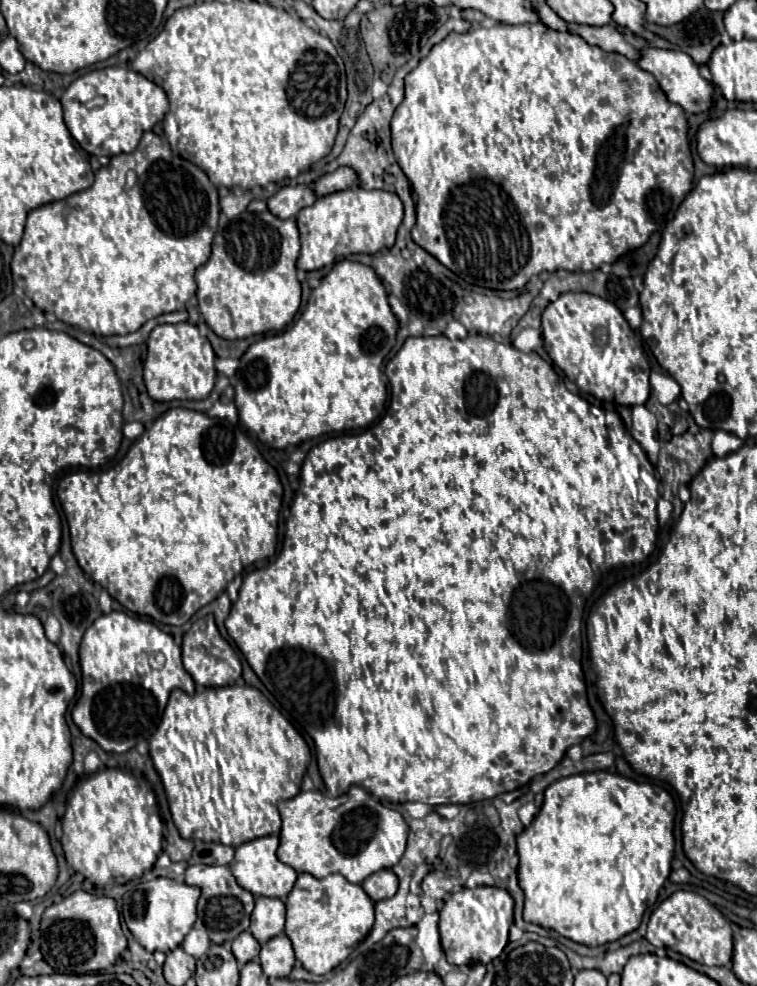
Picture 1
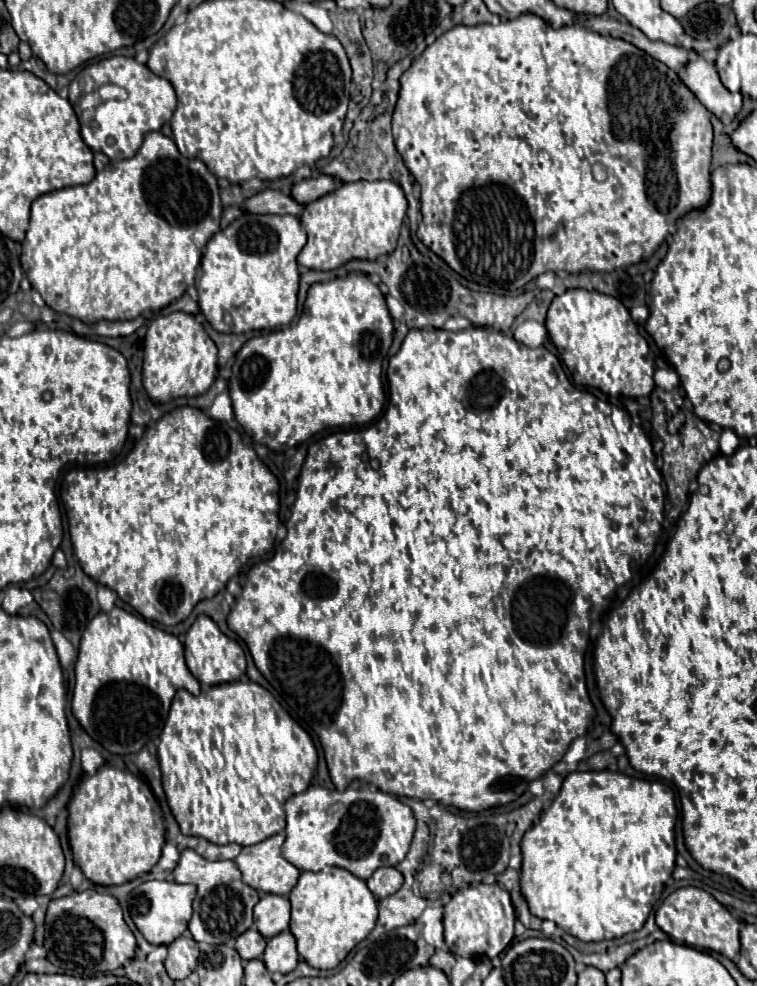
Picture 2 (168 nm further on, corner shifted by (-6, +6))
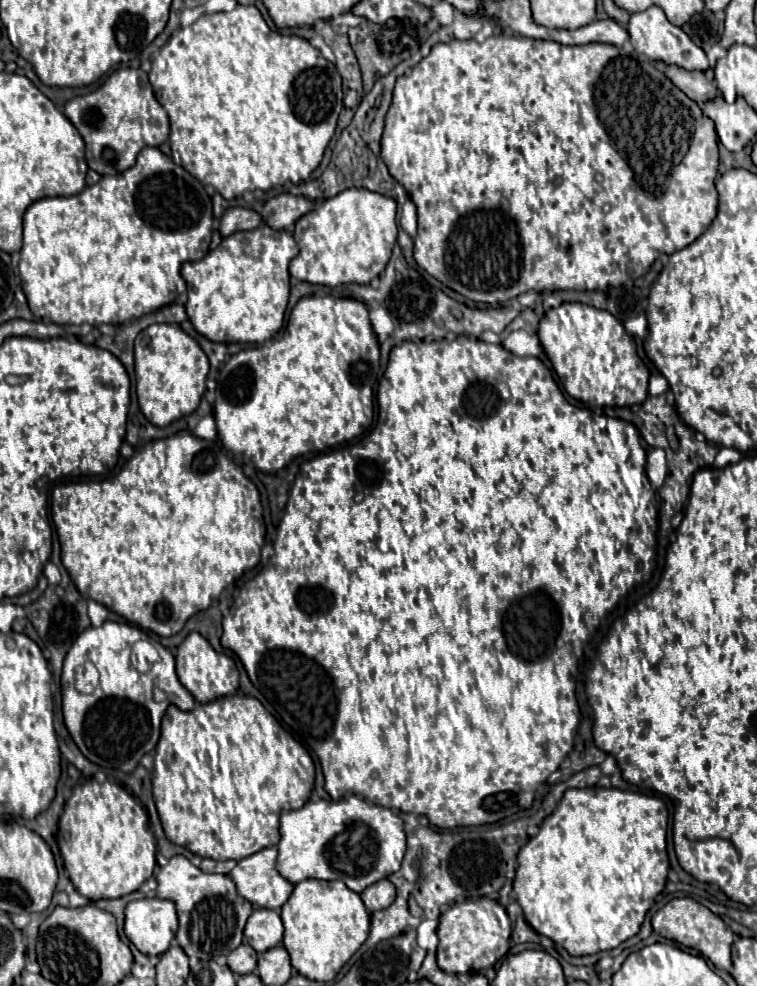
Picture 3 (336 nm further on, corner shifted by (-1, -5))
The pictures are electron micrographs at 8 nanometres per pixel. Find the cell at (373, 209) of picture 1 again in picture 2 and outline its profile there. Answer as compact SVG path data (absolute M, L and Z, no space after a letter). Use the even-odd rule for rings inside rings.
M389 180L345 182L335 192L305 206L301 224L307 232L307 244L299 252L297 262L313 270L333 270L351 258L375 260L381 254L391 254L397 246L405 212L407 198L399 184Z

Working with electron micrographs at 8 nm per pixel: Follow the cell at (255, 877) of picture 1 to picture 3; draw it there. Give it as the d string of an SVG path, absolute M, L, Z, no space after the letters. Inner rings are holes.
M268 847L236 863L230 877L240 897L264 909L280 909L288 901L294 885L276 871L276 855L276 847Z

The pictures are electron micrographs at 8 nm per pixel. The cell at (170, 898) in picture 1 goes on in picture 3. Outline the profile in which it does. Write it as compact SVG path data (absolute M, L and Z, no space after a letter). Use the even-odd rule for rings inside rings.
M138 899L126 907L124 933L148 957L162 955L178 931L176 907L164 899Z

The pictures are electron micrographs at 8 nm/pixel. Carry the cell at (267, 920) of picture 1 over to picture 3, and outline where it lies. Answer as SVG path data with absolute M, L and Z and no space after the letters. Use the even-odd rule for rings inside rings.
M254 909L252 915L246 921L246 941L250 947L254 947L256 953L264 953L272 947L276 947L282 941L282 919L278 911L272 909Z

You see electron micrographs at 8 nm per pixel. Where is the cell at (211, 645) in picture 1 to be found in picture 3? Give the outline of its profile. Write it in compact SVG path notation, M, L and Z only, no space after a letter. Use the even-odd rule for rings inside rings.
M190 633L178 647L176 673L182 685L194 695L198 703L208 703L218 697L234 695L238 691L238 671L234 667L234 659L216 653L200 633Z

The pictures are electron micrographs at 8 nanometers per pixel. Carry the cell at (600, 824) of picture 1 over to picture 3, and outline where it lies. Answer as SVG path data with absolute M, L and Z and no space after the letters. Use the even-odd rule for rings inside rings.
M616 787L568 789L556 811L540 825L538 835L518 853L514 895L526 921L536 933L562 945L570 955L594 955L634 937L646 911L666 885L670 867L666 855L666 827L668 811L660 797Z

